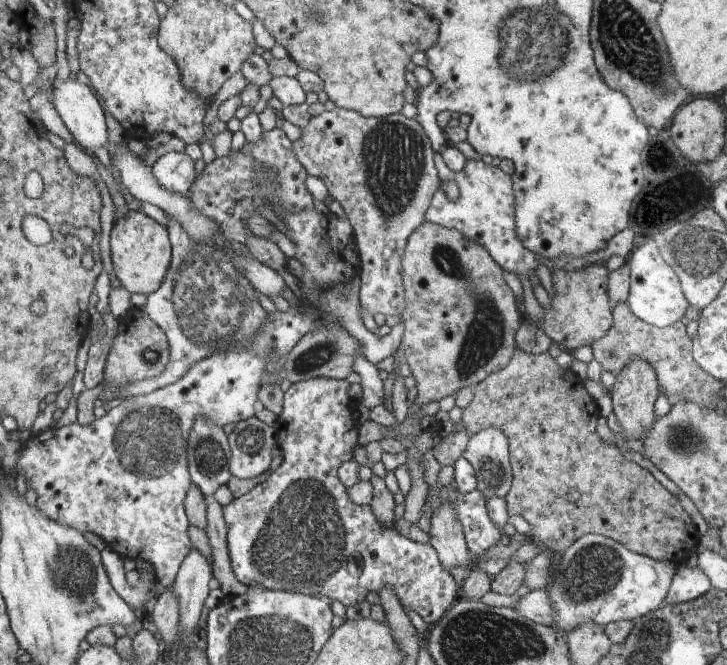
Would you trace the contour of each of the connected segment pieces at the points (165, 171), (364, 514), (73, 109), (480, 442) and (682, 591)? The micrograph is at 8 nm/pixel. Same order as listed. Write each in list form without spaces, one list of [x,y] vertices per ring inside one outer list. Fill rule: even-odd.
[[[167,152],[152,166],[159,186],[173,193],[186,194],[194,182],[194,160],[186,152]]]
[[[318,377],[292,383],[288,390],[284,392],[282,414],[278,417],[274,433],[275,442],[280,445],[284,452],[283,463],[274,472],[270,472],[270,476],[260,486],[254,487],[251,491],[232,499],[228,505],[223,506],[223,517],[227,524],[227,545],[233,573],[241,583],[250,587],[262,586],[265,590],[284,589],[295,593],[304,593],[305,595],[321,594],[322,597],[342,602],[346,607],[354,606],[354,604],[365,600],[370,590],[380,592],[384,587],[390,587],[396,593],[405,612],[414,610],[431,627],[443,617],[443,614],[450,608],[452,600],[456,598],[456,590],[458,590],[456,582],[443,566],[443,563],[440,562],[438,551],[429,542],[420,543],[415,539],[400,536],[394,526],[386,527],[375,517],[370,505],[358,506],[349,497],[347,486],[342,484],[337,474],[341,464],[353,459],[352,452],[354,452],[354,446],[356,446],[356,440],[358,440],[358,426],[354,428],[354,418],[352,418],[350,404],[352,404],[352,400],[348,396],[348,382],[346,379]]]
[[[69,78],[66,82],[57,82],[54,80],[52,89],[55,93],[55,109],[58,111],[60,118],[64,121],[66,128],[75,140],[75,144],[84,152],[95,157],[95,151],[106,147],[108,143],[108,126],[106,126],[106,118],[104,112],[100,108],[100,104],[96,102],[96,98],[92,95],[89,88],[81,84],[77,79]]]
[[[490,427],[469,437],[463,457],[475,468],[477,490],[487,499],[503,497],[512,486],[508,460],[508,438],[498,427]]]
[[[685,564],[673,576],[664,603],[678,604],[698,598],[710,587],[709,576],[698,565],[690,567]]]

